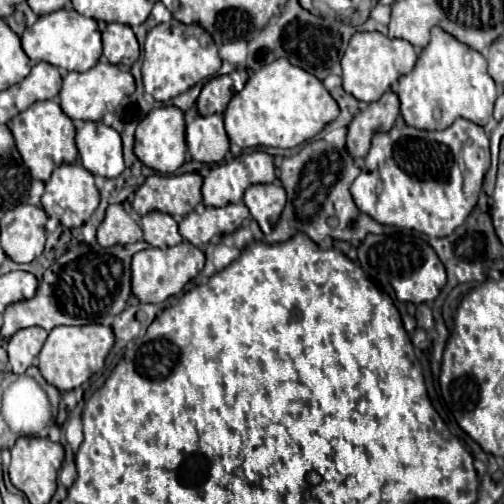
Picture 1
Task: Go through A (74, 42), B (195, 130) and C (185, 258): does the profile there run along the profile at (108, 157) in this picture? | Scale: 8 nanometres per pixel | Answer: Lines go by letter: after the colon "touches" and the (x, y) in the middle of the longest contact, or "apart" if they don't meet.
A: apart
B: apart
C: apart

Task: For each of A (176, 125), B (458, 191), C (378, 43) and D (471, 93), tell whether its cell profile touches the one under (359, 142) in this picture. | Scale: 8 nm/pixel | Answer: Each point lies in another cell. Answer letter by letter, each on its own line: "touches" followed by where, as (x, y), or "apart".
A: apart
B: touches (375, 134)
C: touches (379, 98)
D: touches (399, 102)

